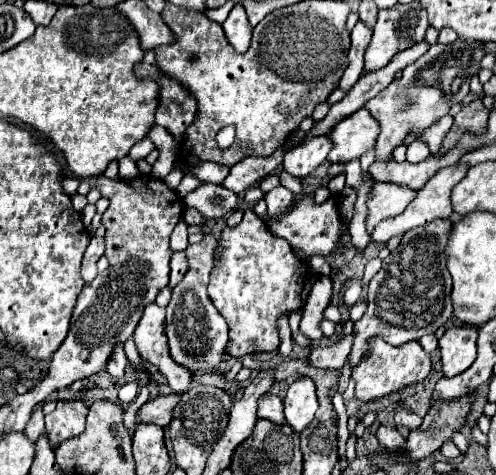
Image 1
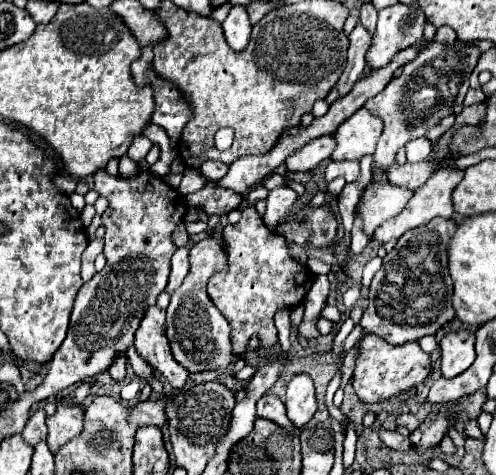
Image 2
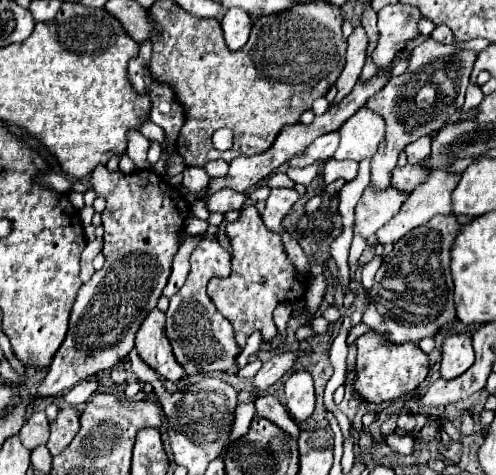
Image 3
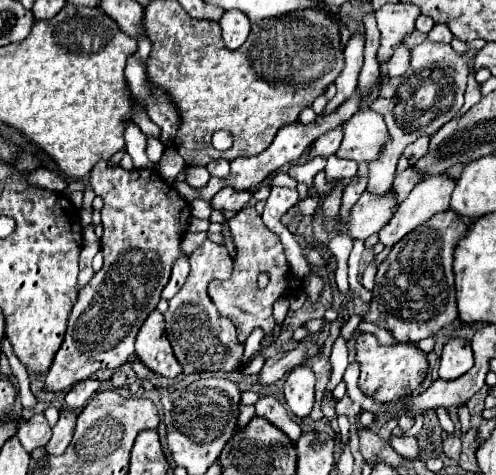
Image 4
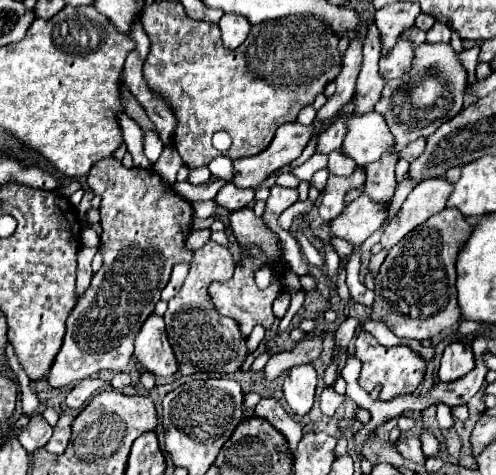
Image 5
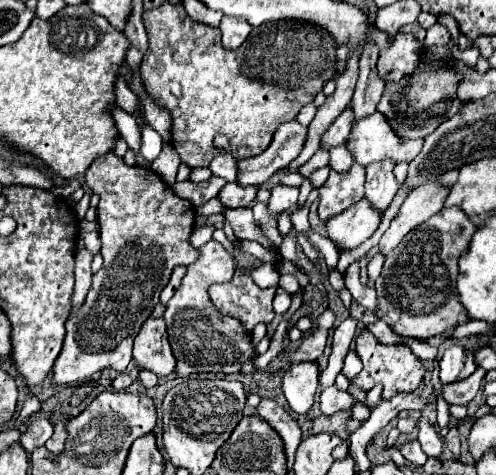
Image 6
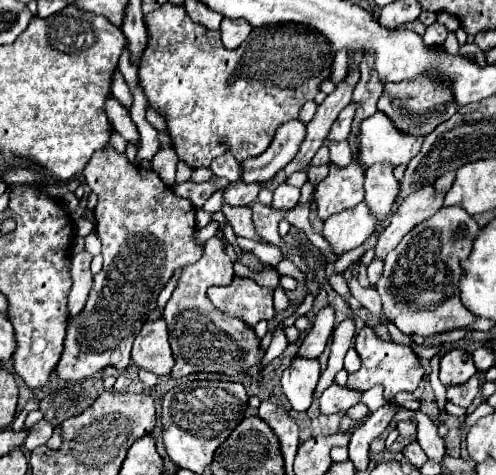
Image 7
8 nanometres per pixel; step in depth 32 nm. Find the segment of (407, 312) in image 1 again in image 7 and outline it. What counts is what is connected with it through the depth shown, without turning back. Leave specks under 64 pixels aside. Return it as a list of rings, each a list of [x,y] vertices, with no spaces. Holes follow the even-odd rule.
[[[460,206],[440,208],[432,218],[412,228],[386,256],[384,272],[376,282],[376,290],[382,300],[384,316],[402,334],[426,338],[468,326],[476,320],[476,316],[460,304],[458,280],[462,274],[460,260],[468,256],[478,232],[480,226]]]

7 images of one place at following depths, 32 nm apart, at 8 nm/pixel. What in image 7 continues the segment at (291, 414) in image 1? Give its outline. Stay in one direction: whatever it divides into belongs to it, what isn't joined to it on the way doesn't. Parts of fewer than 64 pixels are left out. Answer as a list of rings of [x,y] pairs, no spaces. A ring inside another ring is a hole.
[[[294,358],[290,368],[282,374],[282,390],[296,412],[306,412],[314,400],[314,390],[320,378],[320,364],[318,360],[308,358]]]

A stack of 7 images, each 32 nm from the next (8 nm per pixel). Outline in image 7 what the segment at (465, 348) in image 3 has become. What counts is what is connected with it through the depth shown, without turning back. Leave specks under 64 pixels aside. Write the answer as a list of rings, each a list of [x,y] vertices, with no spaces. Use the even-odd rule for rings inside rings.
[[[450,348],[440,360],[440,380],[444,386],[464,384],[470,376],[476,374],[472,354],[462,348]]]

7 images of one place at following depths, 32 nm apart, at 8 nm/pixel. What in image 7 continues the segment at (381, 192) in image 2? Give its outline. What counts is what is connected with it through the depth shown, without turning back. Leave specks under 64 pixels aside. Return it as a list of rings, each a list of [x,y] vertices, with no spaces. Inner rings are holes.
[[[360,202],[356,208],[334,214],[324,222],[324,238],[330,240],[338,256],[360,246],[374,234],[374,230],[376,218],[364,202]]]

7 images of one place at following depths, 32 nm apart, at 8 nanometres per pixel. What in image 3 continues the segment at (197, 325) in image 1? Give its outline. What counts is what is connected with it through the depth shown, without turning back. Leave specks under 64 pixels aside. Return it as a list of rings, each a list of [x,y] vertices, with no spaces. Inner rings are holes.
[[[200,240],[190,254],[192,270],[184,286],[170,298],[166,310],[166,336],[172,344],[178,364],[184,366],[188,374],[198,372],[226,372],[236,366],[236,356],[240,348],[234,342],[232,324],[216,310],[212,300],[206,294],[206,284],[212,276],[230,274],[230,252],[224,250],[216,240]]]

